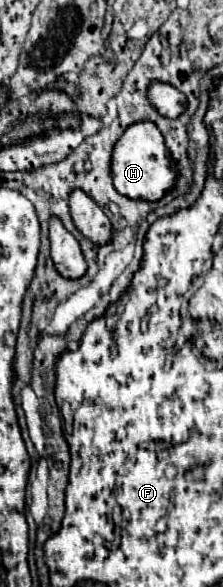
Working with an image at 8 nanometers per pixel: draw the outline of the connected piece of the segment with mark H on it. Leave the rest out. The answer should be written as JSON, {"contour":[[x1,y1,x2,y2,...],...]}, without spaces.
{"contour":[[149,120,135,122,121,134,111,154,111,176,115,190,129,198,145,198,155,202,173,188,177,174,171,170,171,160,169,152,165,150,165,140,161,138,161,132,153,122]]}

